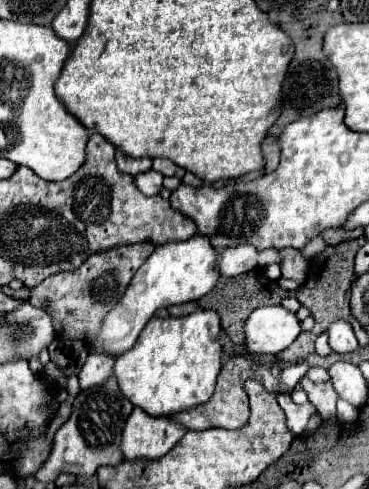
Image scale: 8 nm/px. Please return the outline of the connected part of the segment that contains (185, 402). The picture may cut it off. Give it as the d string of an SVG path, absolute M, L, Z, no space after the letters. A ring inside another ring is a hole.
M198 309L186 317L150 319L142 329L138 343L122 355L114 365L120 391L142 407L148 415L176 415L210 399L220 373L222 357L222 327L220 317L212 309Z

